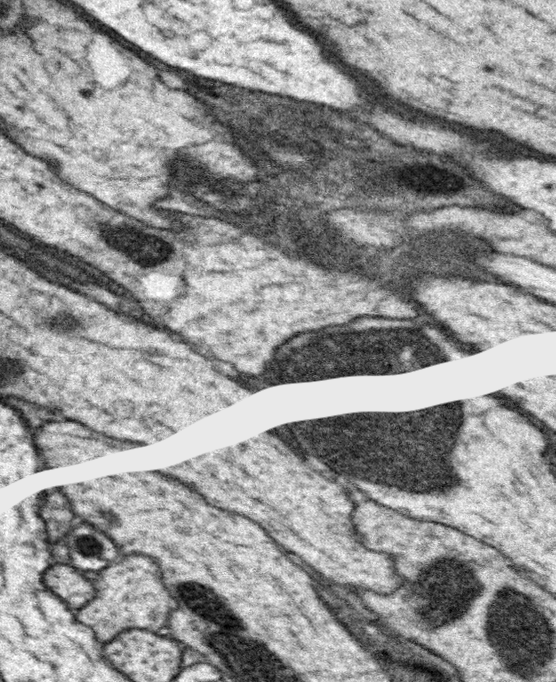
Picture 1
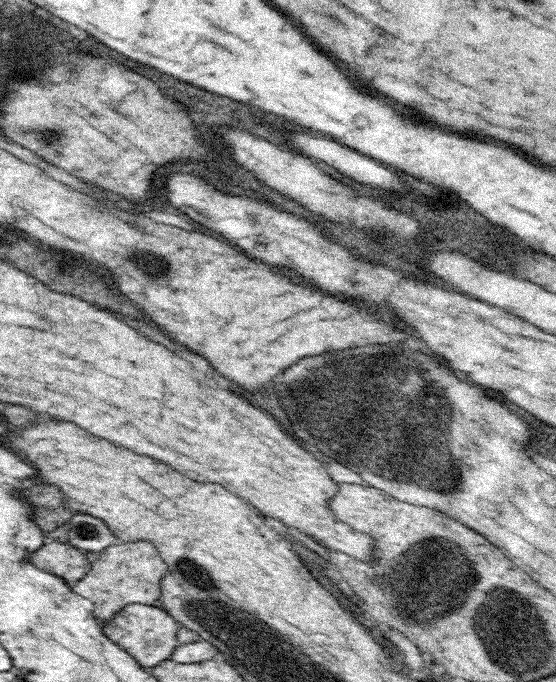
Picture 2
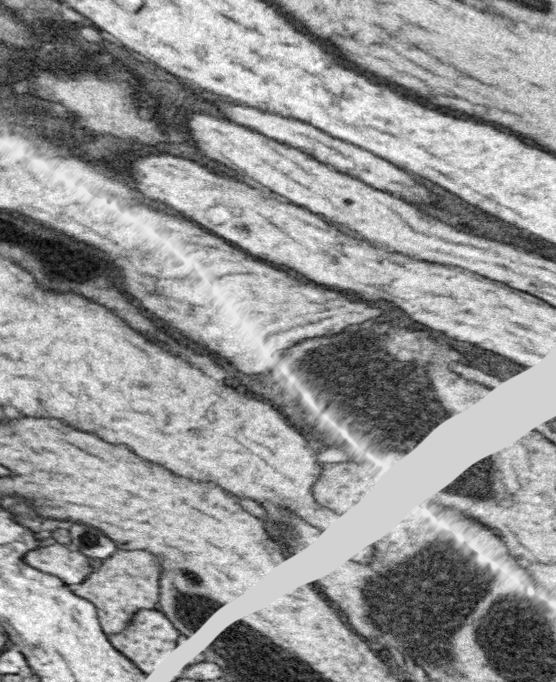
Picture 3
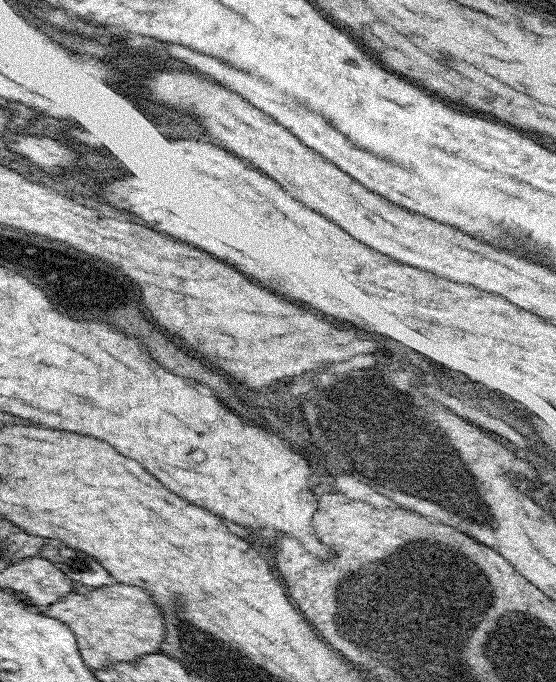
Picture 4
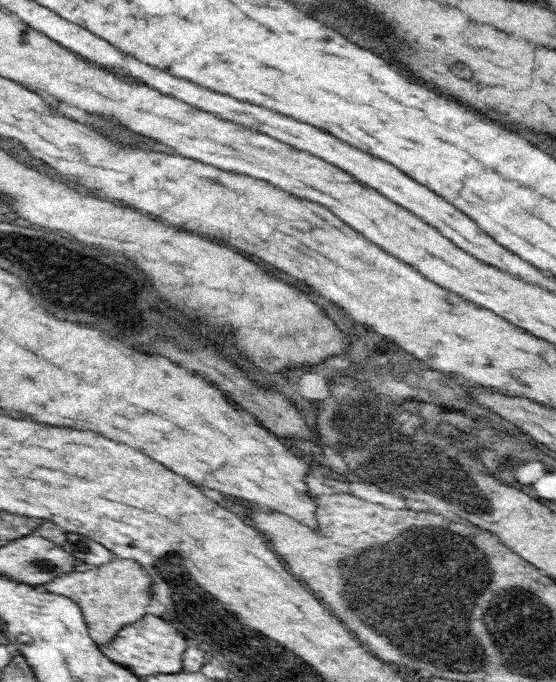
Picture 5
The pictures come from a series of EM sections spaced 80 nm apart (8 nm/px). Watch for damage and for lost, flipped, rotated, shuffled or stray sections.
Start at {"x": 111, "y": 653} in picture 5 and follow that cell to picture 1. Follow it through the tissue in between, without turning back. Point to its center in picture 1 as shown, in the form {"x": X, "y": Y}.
{"x": 153, "y": 663}

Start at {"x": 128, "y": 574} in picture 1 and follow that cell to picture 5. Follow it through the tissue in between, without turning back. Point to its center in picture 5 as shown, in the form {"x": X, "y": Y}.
{"x": 115, "y": 594}

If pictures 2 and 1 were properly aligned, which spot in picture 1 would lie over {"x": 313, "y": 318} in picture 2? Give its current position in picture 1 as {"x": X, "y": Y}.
{"x": 312, "y": 300}

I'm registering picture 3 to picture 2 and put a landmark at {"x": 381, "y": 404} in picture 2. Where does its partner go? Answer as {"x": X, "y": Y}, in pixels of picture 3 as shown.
{"x": 368, "y": 371}

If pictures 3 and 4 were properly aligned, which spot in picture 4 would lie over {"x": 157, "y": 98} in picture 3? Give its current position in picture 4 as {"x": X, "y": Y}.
{"x": 182, "y": 81}

